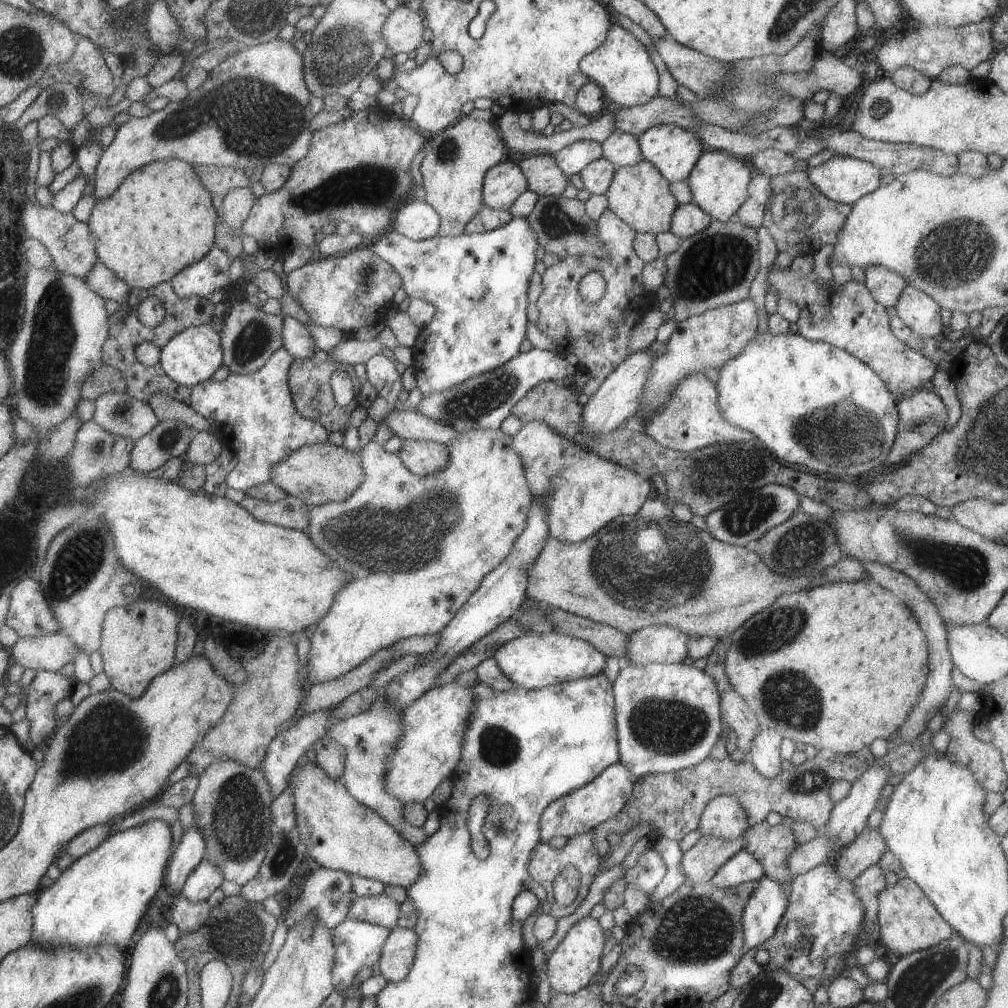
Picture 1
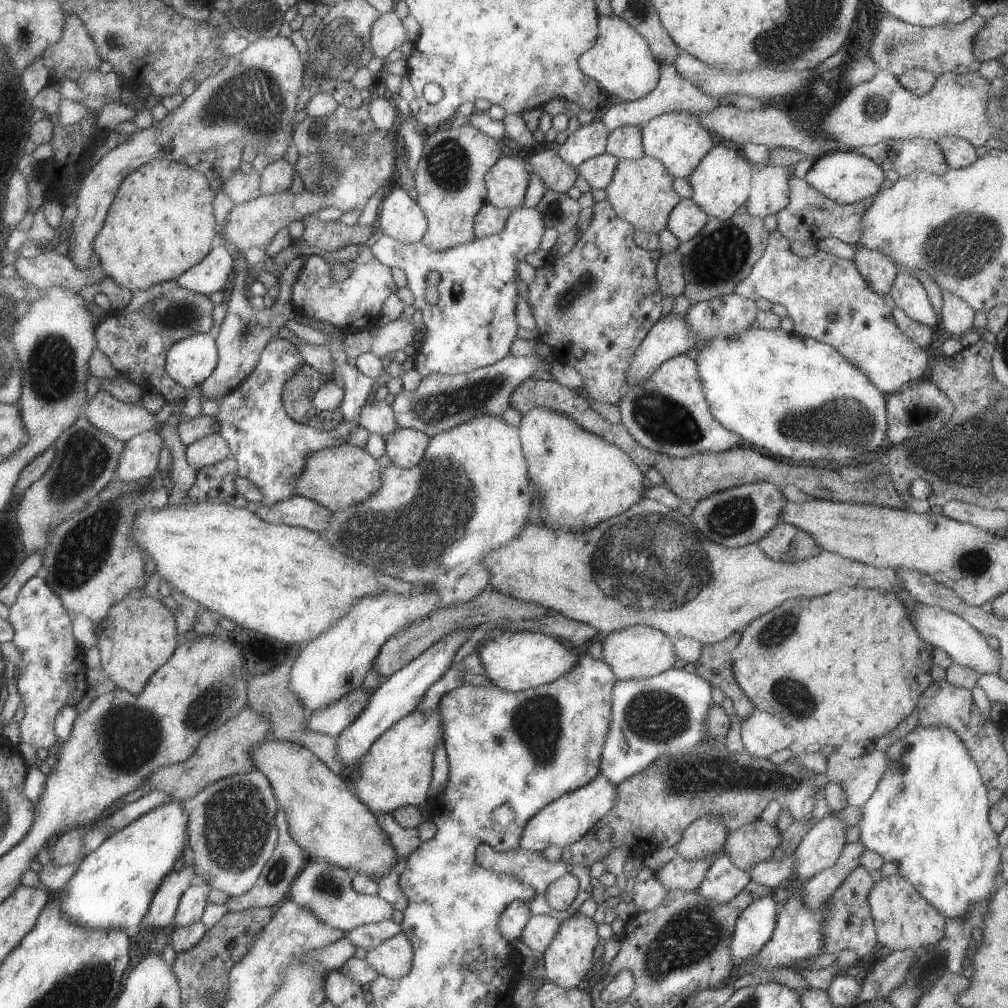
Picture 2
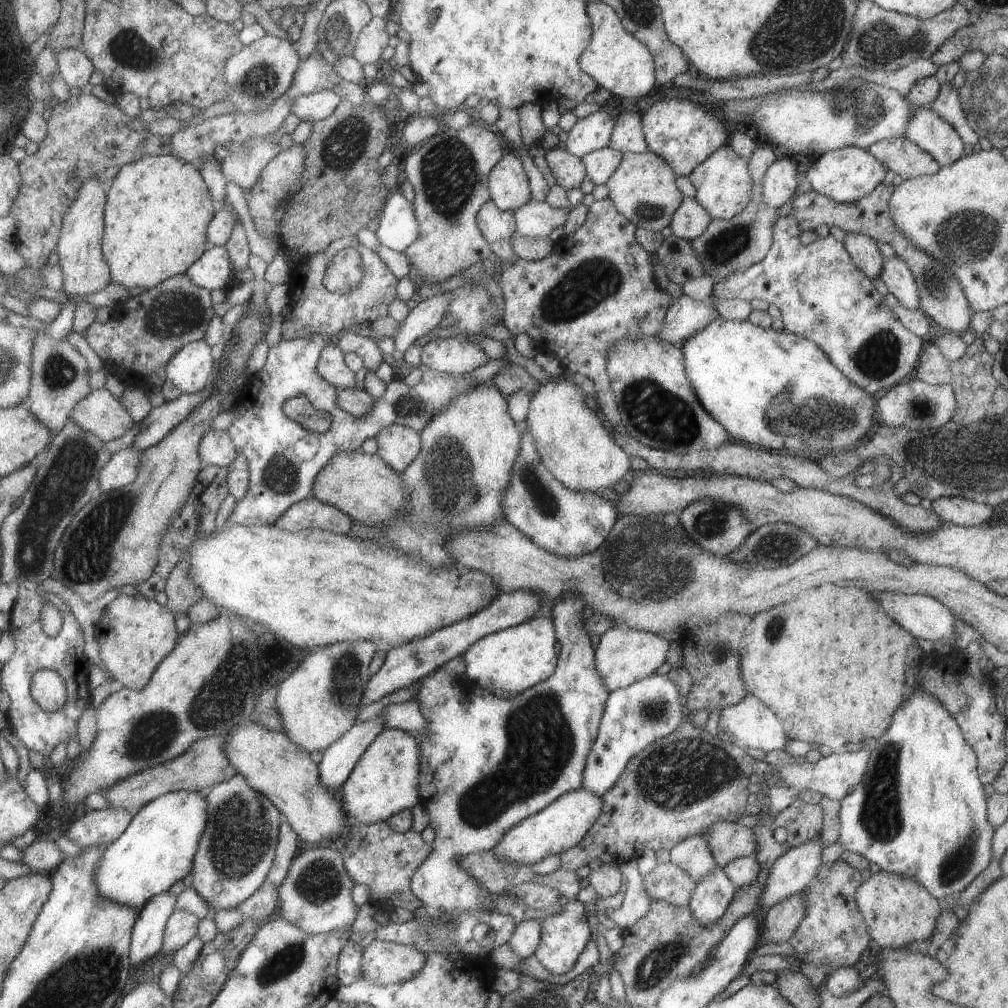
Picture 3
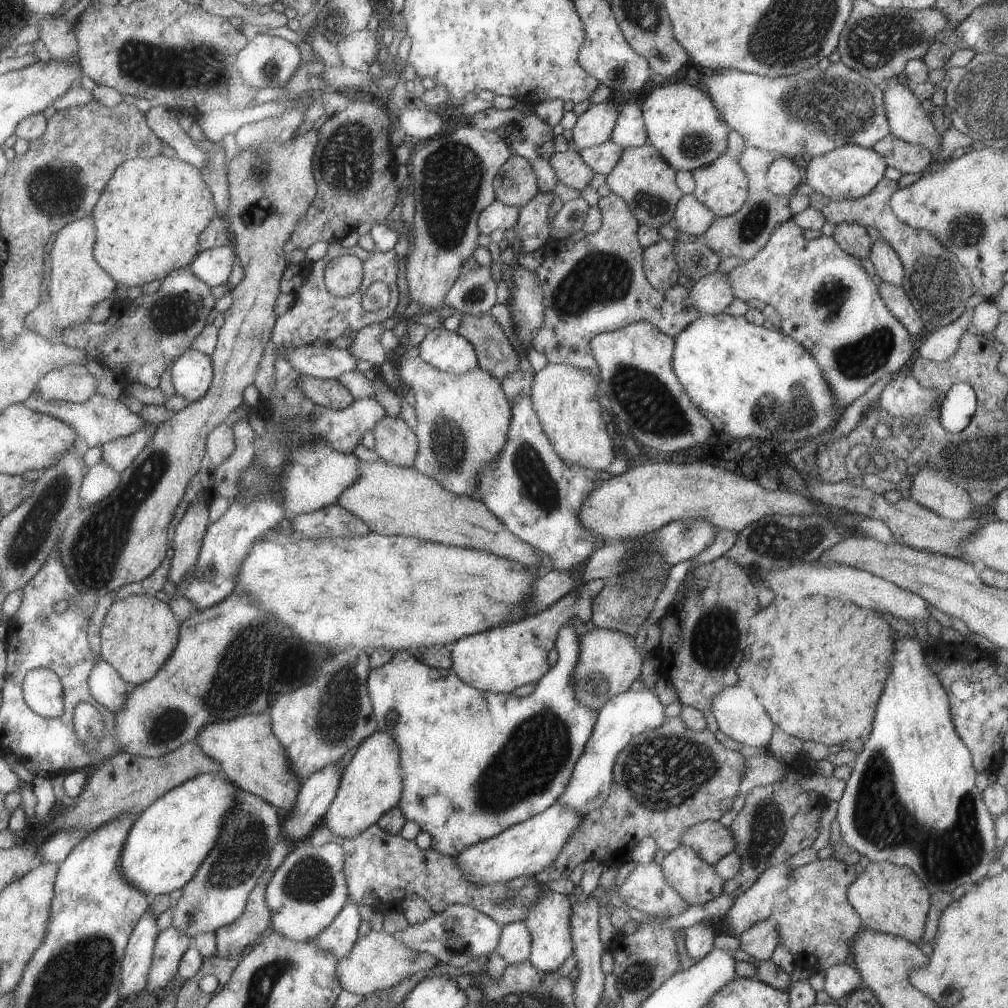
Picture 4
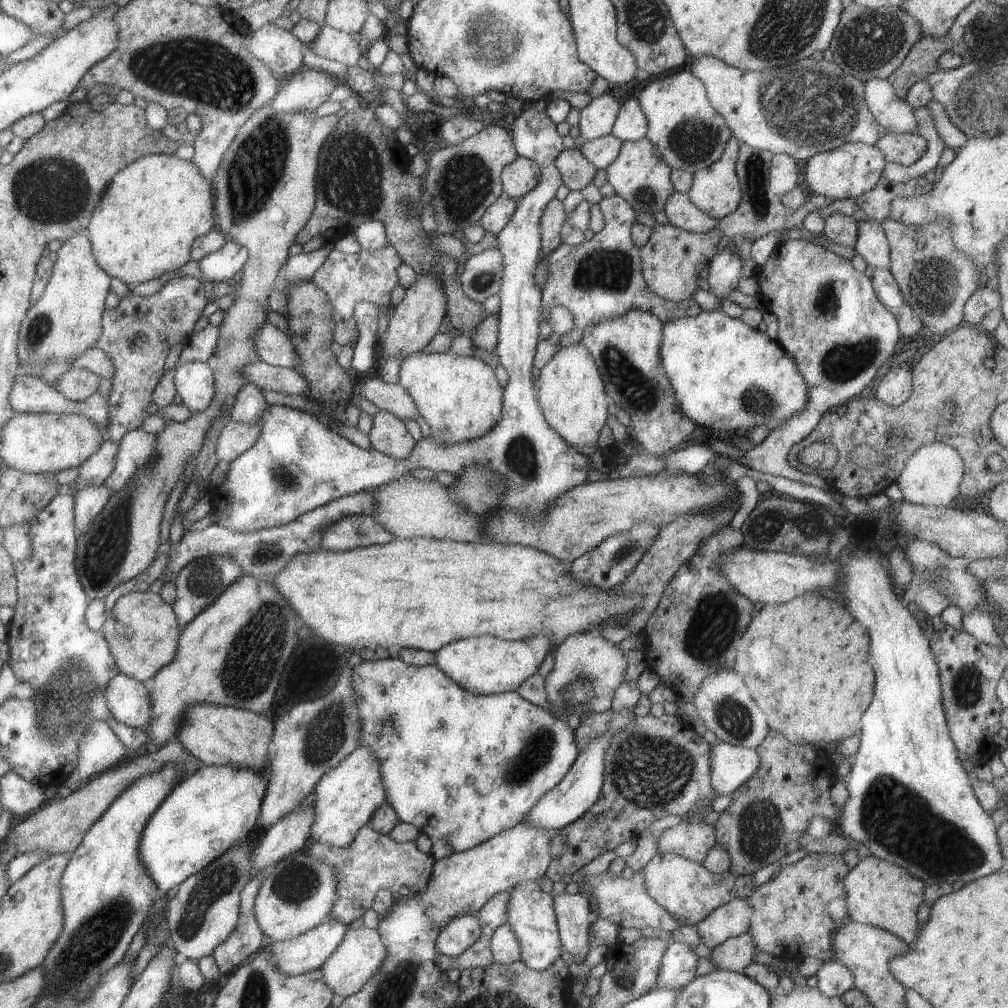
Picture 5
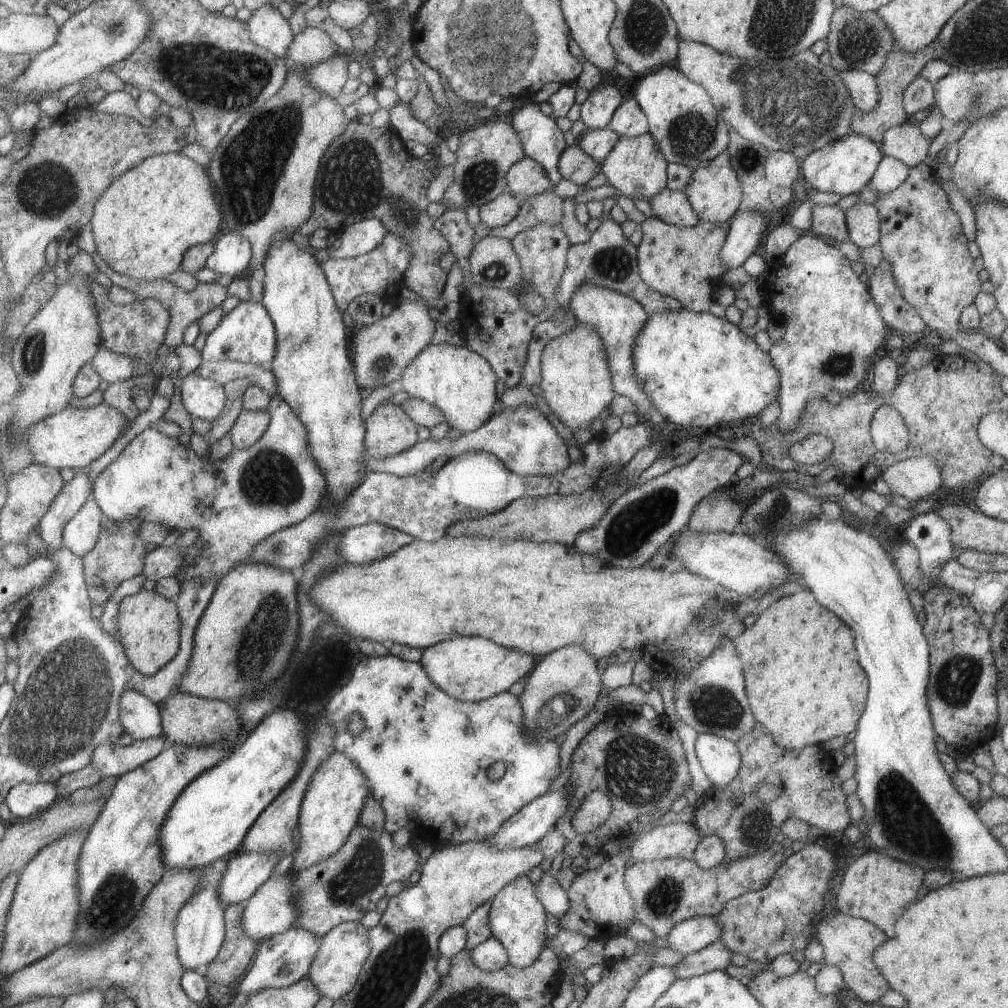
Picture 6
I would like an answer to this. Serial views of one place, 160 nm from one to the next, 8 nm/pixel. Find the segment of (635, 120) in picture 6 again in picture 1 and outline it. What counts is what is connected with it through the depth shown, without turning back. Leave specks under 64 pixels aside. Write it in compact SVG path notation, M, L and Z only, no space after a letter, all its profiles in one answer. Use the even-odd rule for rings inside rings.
M615 130L600 143L602 157L617 167L628 167L642 159L638 137L635 135Z

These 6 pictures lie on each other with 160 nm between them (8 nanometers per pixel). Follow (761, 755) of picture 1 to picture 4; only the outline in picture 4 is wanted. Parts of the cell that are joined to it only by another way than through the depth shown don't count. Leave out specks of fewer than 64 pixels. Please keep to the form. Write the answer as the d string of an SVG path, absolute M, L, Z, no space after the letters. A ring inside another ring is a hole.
M735 684L735 686L723 688L713 698L711 714L715 717L717 729L742 746L763 748L770 743L769 738L771 738L775 726L771 722L771 718L767 716L763 706L759 703L758 697L748 687L745 688Z

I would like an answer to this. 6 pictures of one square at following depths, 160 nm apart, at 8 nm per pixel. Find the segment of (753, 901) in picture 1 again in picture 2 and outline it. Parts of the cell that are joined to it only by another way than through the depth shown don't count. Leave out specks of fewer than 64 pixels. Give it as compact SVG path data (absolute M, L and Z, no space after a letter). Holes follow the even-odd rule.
M769 894L752 902L739 913L728 942L734 963L751 959L772 937L778 909L773 895Z

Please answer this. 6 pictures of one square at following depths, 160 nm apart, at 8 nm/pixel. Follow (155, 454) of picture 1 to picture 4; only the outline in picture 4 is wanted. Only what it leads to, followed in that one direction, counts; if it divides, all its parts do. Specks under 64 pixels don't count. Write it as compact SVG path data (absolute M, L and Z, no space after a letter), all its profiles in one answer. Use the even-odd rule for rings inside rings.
M102 463L91 466L86 470L77 492L79 494L79 507L91 506L105 496L109 496L119 485L119 480L121 480L121 474L115 472L111 466Z

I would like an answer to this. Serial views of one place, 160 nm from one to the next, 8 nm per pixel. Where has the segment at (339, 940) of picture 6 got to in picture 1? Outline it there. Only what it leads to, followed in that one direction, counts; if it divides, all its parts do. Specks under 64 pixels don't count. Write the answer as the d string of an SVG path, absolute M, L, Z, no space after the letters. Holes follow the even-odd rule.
M393 926L381 947L376 970L388 981L403 980L413 962L415 951L414 930Z

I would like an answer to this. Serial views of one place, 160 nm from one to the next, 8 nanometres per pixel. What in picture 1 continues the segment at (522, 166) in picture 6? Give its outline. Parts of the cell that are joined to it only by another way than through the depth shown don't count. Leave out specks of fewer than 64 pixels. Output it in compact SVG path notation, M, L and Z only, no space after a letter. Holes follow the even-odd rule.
M499 161L484 174L482 204L498 211L507 211L527 189L528 184L519 165L510 161Z

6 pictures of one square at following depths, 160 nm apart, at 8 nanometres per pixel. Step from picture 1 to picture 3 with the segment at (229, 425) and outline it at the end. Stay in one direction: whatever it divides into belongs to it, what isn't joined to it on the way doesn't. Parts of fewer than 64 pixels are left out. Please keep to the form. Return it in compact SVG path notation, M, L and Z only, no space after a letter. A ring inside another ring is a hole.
M311 333L306 336L295 336L293 339L281 339L268 348L263 366L258 372L249 376L249 380L239 387L234 404L234 421L226 430L234 442L237 454L241 453L248 466L248 487L243 498L235 501L235 506L224 523L229 525L273 525L274 522L291 506L300 500L310 498L315 475L330 462L338 451L357 451L367 438L373 438L379 430L389 425L403 425L418 433L426 422L439 409L442 409L454 396L472 389L476 384L471 378L463 378L429 370L423 373L421 380L413 387L406 386L401 378L393 378L385 385L385 390L379 398L375 398L371 408L362 416L355 418L352 414L341 410L336 405L336 390L325 382L317 372L316 364L324 346L329 344L329 336L323 333ZM303 395L313 407L313 410L330 414L331 422L324 433L305 430L299 423L287 418L282 411L282 404L291 397Z

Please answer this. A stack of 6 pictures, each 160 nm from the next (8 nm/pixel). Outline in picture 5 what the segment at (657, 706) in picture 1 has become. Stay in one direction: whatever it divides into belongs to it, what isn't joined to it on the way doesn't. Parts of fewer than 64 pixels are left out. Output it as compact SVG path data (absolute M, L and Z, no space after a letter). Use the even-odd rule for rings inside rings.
M634 707L623 708L619 712L611 710L612 714L609 718L608 728L604 733L592 739L583 747L579 753L571 769L563 776L559 784L553 786L548 792L541 796L540 800L535 802L535 806L525 814L523 818L524 824L529 826L541 826L541 828L549 828L552 830L559 830L563 826L568 826L571 822L575 822L579 816L582 816L591 806L597 802L601 786L603 786L603 754L611 742L611 736L619 730L623 730L633 718L637 718L634 714Z

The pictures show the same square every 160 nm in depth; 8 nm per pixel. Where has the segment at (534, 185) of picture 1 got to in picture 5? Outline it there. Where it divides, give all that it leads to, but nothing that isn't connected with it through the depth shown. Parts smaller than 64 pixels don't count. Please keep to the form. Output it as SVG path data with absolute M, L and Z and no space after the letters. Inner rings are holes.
M579 148L559 152L554 164L561 176L562 184L569 191L581 191L592 182L596 173L595 166L583 158Z

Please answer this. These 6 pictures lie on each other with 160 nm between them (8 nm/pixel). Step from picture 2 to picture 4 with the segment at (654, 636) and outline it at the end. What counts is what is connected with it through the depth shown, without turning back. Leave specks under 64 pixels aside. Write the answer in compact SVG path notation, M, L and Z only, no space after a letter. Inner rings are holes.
M593 629L578 638L579 662L571 674L573 696L579 704L598 712L609 698L626 692L631 682L640 676L644 656L636 650L633 638L621 632Z

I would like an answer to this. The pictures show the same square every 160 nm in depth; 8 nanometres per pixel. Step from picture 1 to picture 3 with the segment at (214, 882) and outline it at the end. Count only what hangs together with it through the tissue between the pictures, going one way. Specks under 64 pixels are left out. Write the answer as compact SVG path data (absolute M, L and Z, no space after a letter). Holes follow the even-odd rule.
M175 911L167 919L160 952L172 955L196 935L198 919L185 911Z

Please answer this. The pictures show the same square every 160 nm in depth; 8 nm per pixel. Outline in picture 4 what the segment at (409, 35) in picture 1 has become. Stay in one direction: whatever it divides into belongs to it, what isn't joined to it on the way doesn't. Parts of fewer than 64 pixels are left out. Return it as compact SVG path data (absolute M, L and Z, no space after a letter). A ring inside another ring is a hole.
M364 29L339 40L334 46L343 65L351 70L368 73L368 67L376 60L376 53L380 48L378 36L379 32L373 35Z

